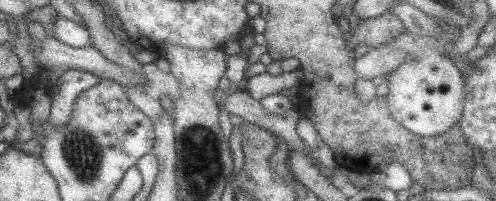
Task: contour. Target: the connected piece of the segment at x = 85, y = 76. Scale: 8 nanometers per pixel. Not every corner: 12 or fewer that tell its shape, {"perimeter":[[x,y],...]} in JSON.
{"perimeter":[[80,69],[61,72],[49,115],[58,129],[71,119],[77,95],[101,80]]}

